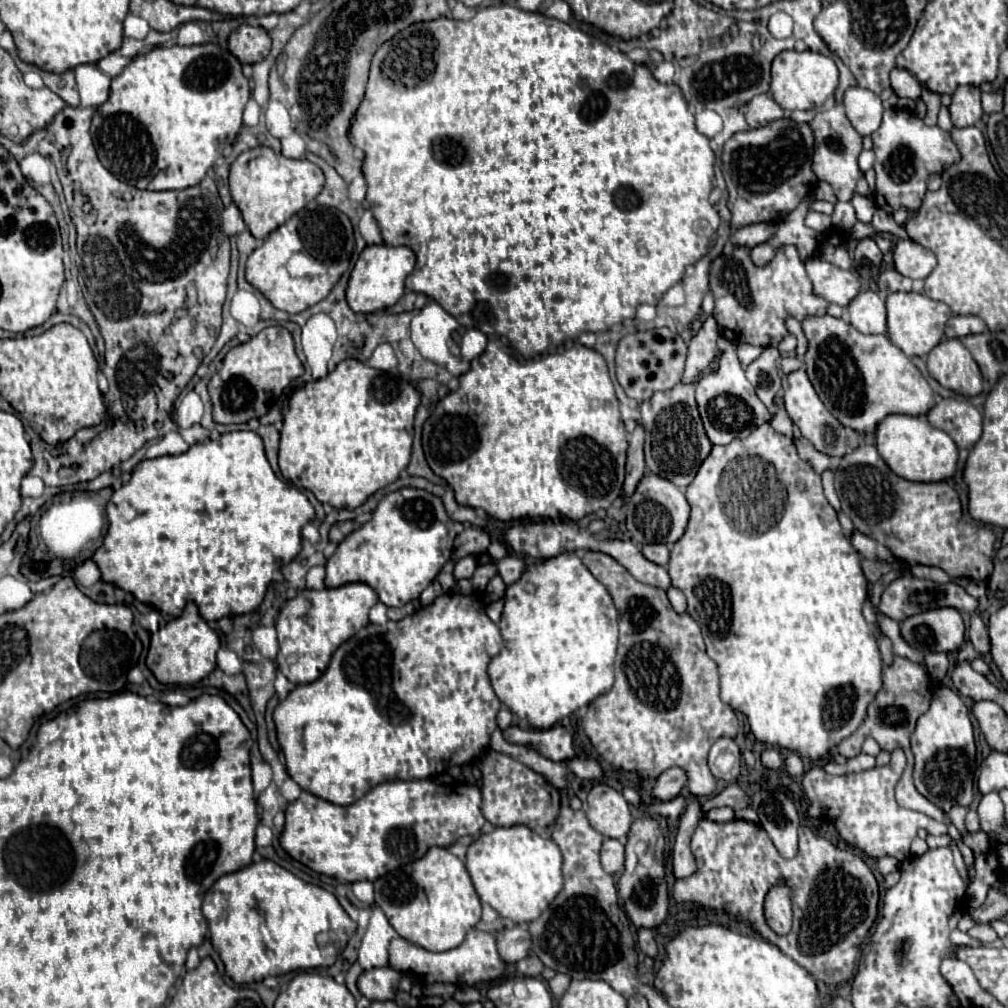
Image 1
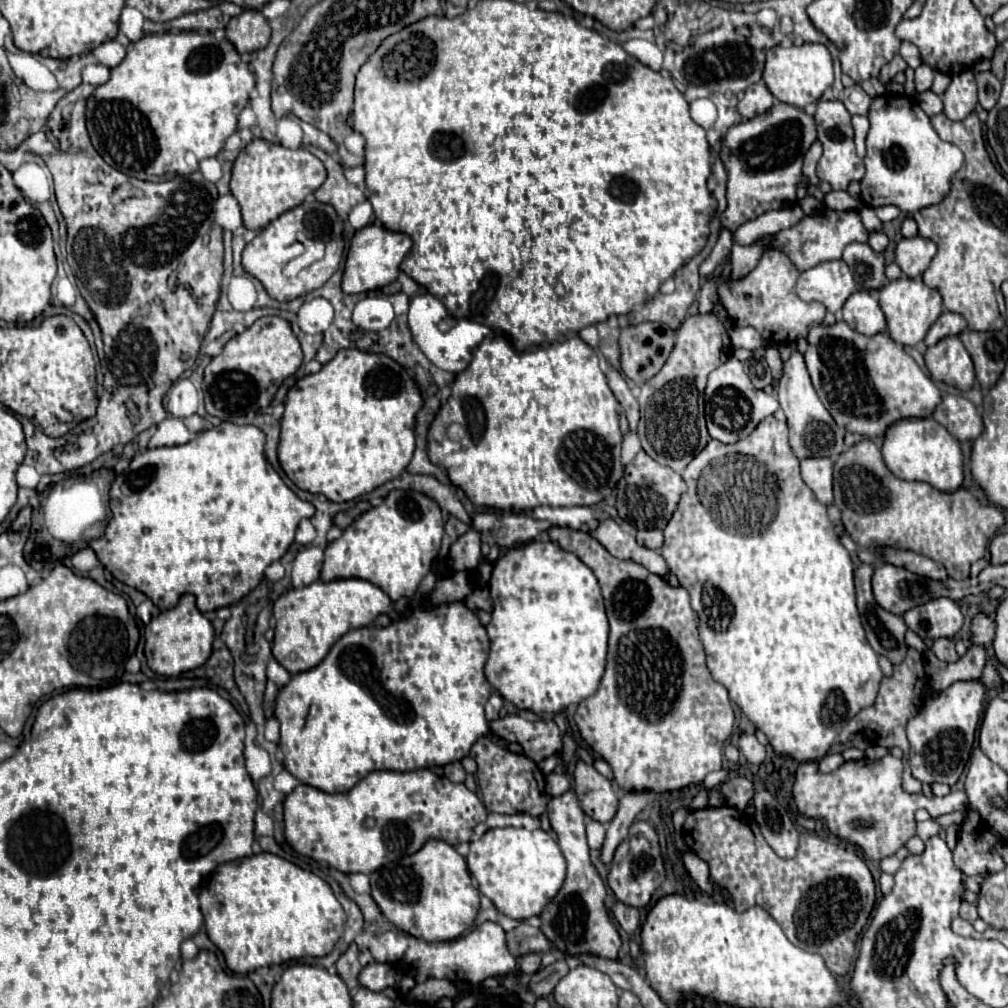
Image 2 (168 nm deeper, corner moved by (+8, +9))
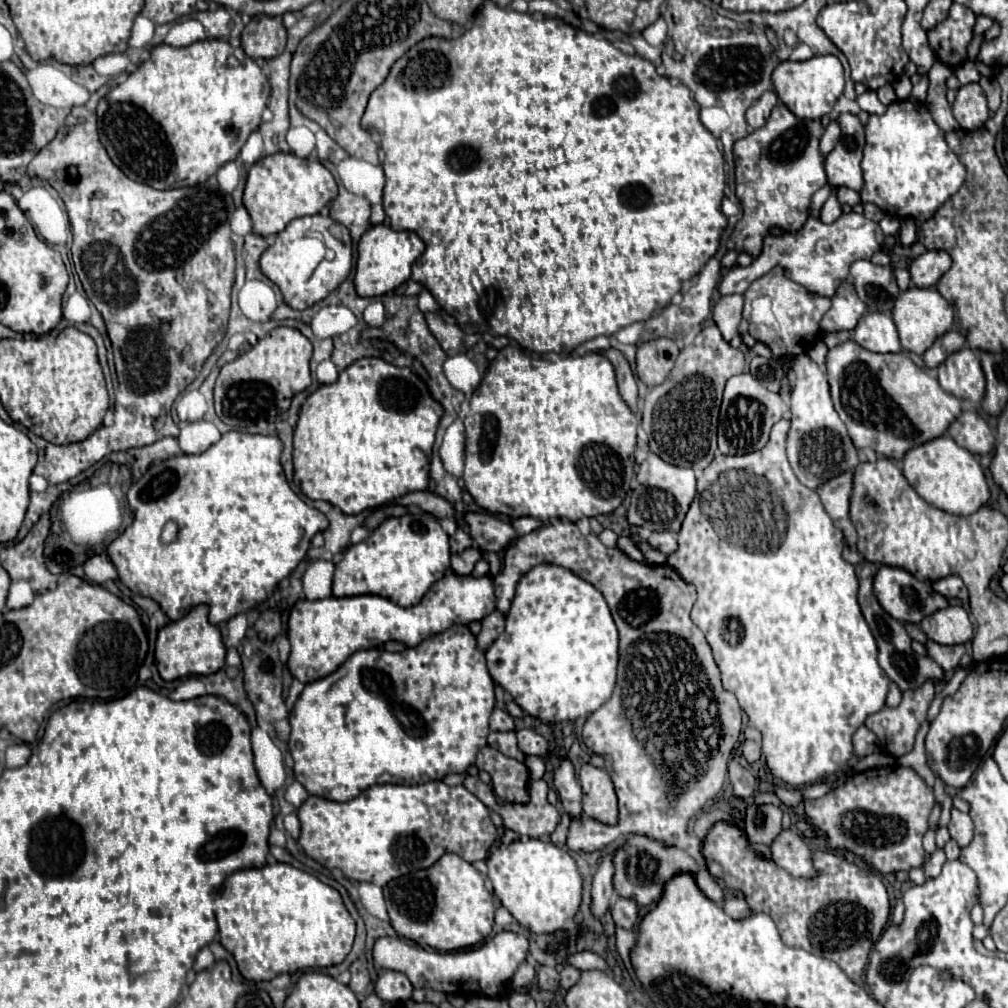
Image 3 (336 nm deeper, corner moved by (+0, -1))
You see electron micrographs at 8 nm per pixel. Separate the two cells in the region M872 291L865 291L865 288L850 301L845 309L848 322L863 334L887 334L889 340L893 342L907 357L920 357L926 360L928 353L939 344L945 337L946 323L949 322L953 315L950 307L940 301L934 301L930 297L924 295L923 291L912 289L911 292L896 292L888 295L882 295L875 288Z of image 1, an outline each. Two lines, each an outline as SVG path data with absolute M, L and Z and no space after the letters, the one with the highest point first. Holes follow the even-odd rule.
M865 288L850 301L849 305L845 309L847 313L848 322L858 329L863 334L886 334L886 300L885 295L880 294L875 288L871 288L872 291L865 291Z
M923 291L896 292L885 295L887 336L907 357L920 357L926 360L928 353L945 337L946 323L953 315L950 307L940 301L934 301Z

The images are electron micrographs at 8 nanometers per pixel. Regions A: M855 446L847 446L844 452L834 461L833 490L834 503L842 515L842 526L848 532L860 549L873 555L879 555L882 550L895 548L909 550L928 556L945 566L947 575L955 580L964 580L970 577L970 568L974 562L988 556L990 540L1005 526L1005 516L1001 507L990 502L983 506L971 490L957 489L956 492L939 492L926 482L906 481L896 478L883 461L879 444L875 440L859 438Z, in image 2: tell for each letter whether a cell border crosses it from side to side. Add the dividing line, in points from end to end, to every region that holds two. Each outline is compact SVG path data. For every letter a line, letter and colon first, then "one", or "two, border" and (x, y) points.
A: one

